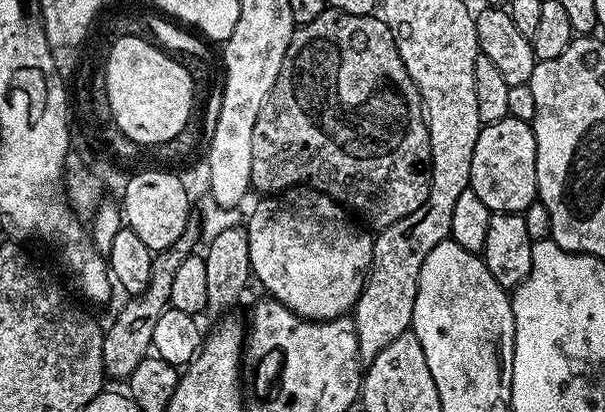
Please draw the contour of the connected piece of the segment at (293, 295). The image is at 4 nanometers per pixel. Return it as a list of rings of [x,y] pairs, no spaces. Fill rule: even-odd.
[[[297,186],[287,189],[279,194],[269,195],[267,198],[261,200],[264,201],[253,210],[252,217],[246,221],[248,241],[250,242],[252,276],[255,277],[255,279],[260,279],[261,286],[268,291],[265,293],[267,293],[271,299],[282,302],[282,306],[286,306],[290,311],[294,314],[298,314],[304,320],[337,320],[339,316],[348,316],[349,313],[355,309],[356,300],[362,294],[365,282],[368,281],[368,271],[372,268],[373,233],[361,227],[361,225],[350,215],[349,209],[345,208],[343,204],[339,204],[337,200],[330,199],[327,194],[319,192],[317,188]]]

